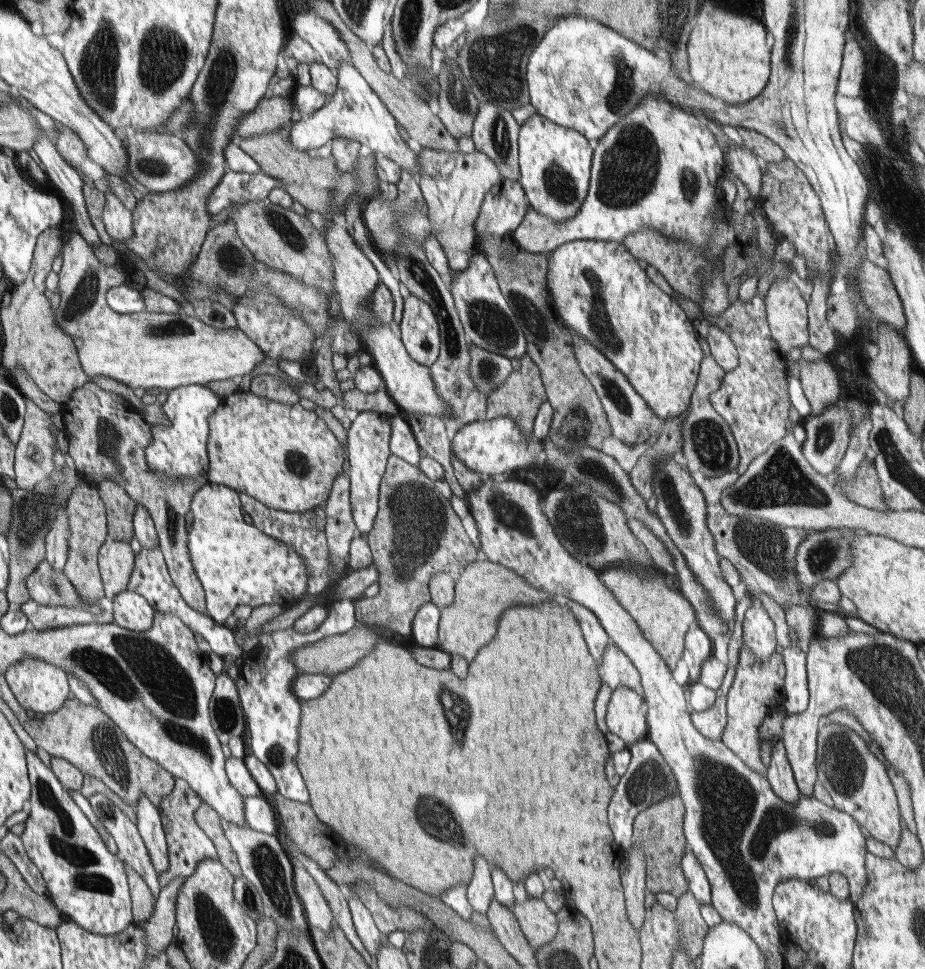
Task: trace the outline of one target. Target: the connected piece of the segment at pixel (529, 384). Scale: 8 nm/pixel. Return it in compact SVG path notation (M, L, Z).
M524 355L520 359L520 368L513 370L513 373L506 378L503 385L492 391L487 397L487 420L494 420L501 416L509 416L513 418L525 434L527 439L533 432L533 422L537 415L539 406L547 400L545 385L541 379L541 372L536 364L527 356Z

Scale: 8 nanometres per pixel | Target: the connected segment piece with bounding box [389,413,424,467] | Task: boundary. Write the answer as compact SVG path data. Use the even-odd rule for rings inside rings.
M402 413L392 414L391 418L392 434L390 437L391 454L402 457L411 465L419 466L419 460L424 455L418 446L414 433Z

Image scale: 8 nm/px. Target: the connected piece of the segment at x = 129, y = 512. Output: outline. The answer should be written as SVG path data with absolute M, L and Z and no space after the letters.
M106 479L97 485L104 503L107 504L108 534L110 538L130 543L132 535L134 535L136 503L112 479Z

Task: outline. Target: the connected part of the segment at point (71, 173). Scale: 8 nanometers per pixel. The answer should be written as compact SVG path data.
M42 130L34 141L33 149L40 157L42 166L46 168L44 172L49 178L49 182L58 188L63 199L70 204L78 233L92 248L104 245L98 237L98 230L94 228L90 217L88 217L84 193L82 192L84 182L81 172L65 162L50 138Z

